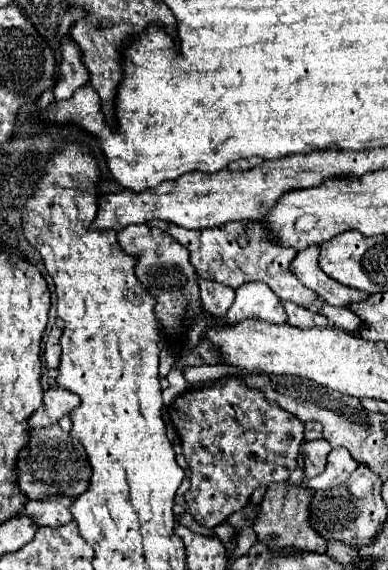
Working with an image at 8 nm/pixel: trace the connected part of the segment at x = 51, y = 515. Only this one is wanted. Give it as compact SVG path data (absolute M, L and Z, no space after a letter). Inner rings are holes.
M51 497L47 501L29 501L25 505L25 513L31 515L37 521L37 525L61 527L73 519L69 511L71 503L73 503L71 497Z

